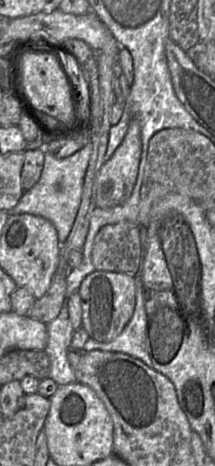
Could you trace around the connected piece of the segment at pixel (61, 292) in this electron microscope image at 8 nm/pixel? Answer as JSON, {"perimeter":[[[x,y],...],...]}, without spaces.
{"perimeter":[[[60,260],[49,289],[41,298],[35,300],[27,316],[47,324],[59,315],[66,299],[66,278],[70,271],[66,260]]]}

